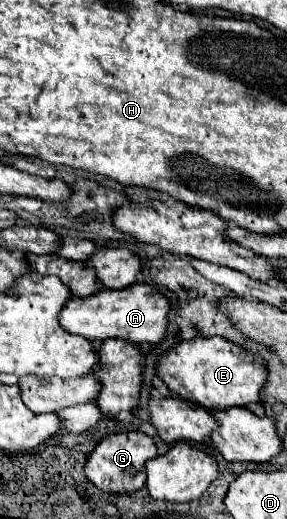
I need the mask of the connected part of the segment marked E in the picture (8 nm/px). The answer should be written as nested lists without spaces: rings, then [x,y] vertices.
[[[197,337],[193,341],[177,343],[157,367],[157,375],[179,397],[193,401],[207,411],[221,411],[229,407],[245,407],[261,401],[267,385],[267,363],[253,351],[225,339],[225,337]]]

